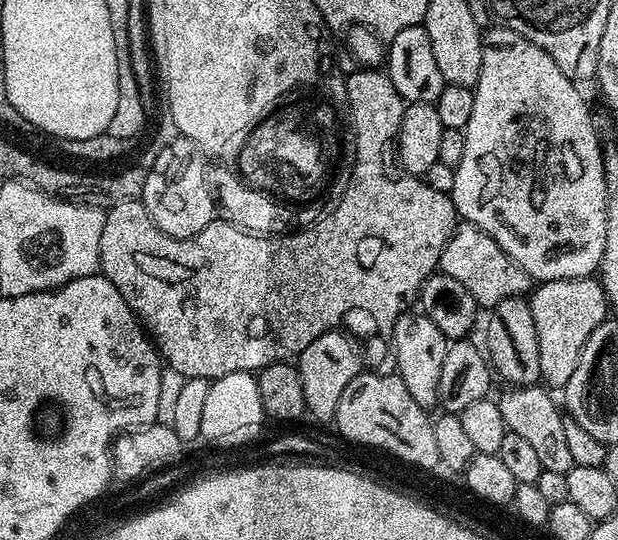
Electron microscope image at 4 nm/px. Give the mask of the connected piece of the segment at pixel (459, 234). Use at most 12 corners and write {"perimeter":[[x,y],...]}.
{"perimeter":[[459,224],[438,269],[480,307],[526,297],[532,278],[502,245]]}

